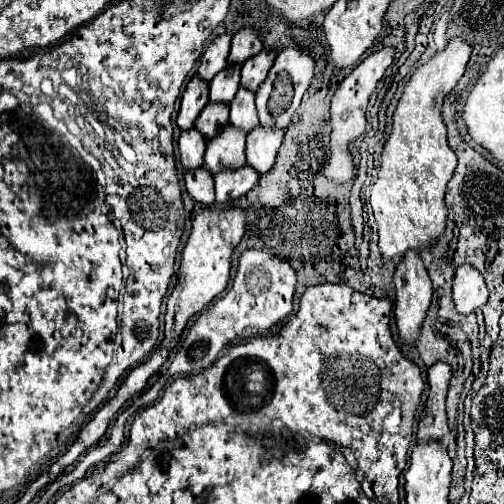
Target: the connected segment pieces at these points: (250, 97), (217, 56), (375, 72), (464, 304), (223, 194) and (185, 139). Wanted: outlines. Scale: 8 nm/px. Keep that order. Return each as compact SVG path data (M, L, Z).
M240 88L236 98L230 102L230 122L246 132L258 126L258 114L254 106L254 92Z
M224 32L222 36L218 36L204 52L200 68L198 68L198 76L212 80L214 74L218 74L220 70L224 70L228 66L228 56L230 56L230 38L232 32Z
M384 46L378 52L370 54L366 60L362 60L346 78L344 82L338 86L338 90L332 96L332 134L330 134L330 146L332 146L332 156L330 156L330 164L326 166L324 174L336 182L348 182L356 168L352 162L352 156L348 152L348 144L352 140L356 140L364 128L366 128L366 108L368 108L368 100L372 96L372 92L376 90L378 82L382 80L386 68L394 62L396 56L396 48L394 46Z
M462 264L454 274L454 304L460 314L472 314L482 308L488 300L488 288L482 274L470 264Z
M244 164L244 166L234 168L234 170L226 168L218 174L214 174L216 202L226 204L226 202L240 198L258 182L258 178L260 178L260 174L250 164Z
M196 128L184 130L178 140L178 148L180 148L180 160L184 170L202 166L202 158L206 150L206 138L202 136L202 132L198 132Z

